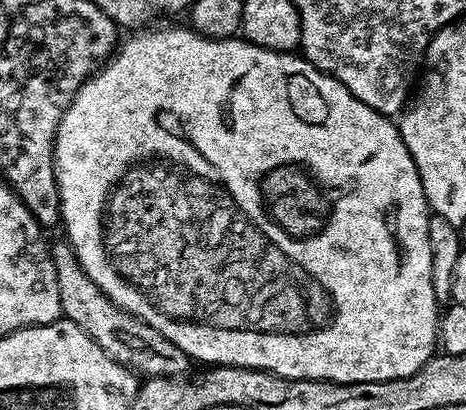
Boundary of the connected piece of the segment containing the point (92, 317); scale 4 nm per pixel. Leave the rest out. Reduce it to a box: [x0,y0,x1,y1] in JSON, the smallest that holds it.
[50,241,191,377]

